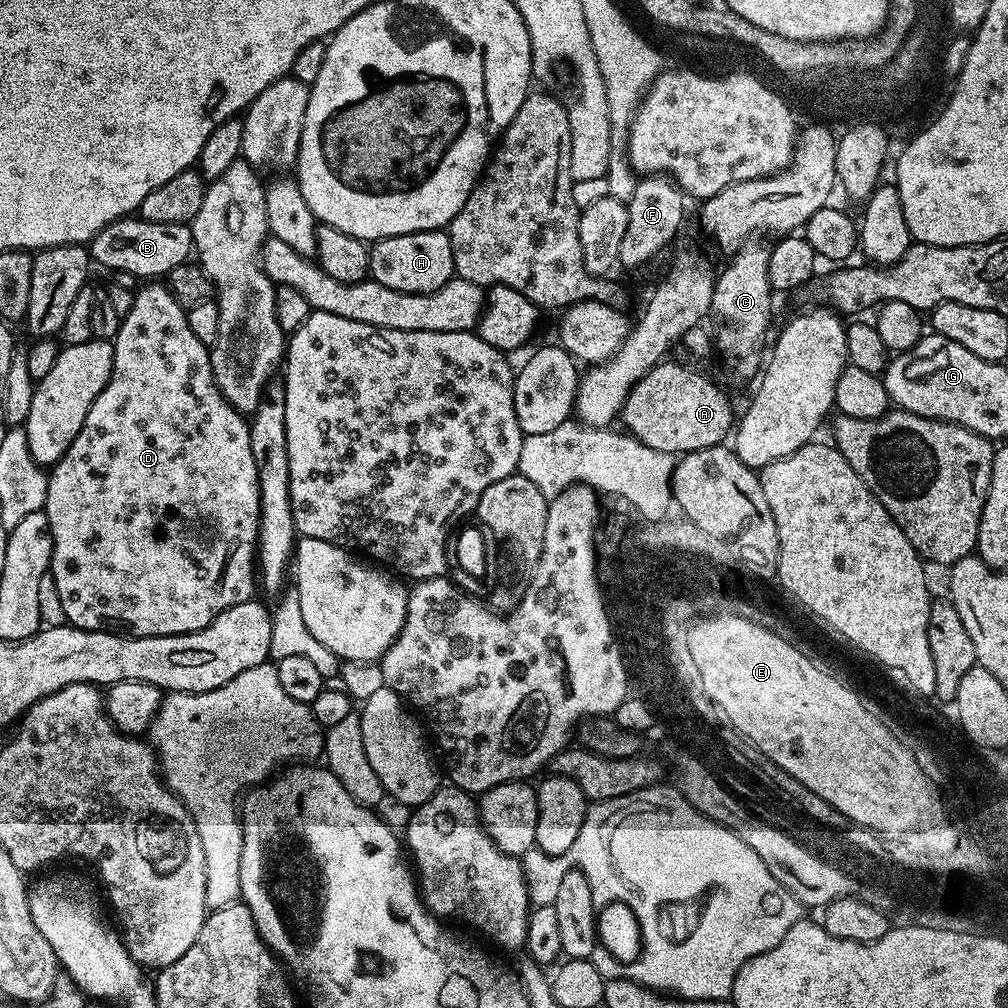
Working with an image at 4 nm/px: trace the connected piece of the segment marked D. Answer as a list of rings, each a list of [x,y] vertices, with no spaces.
[[[160,282],[145,284],[148,285],[136,292],[130,314],[121,319],[120,329],[112,345],[112,373],[102,394],[94,398],[90,414],[86,414],[86,422],[82,430],[78,430],[78,438],[70,442],[66,454],[62,454],[59,462],[51,465],[42,515],[48,520],[48,529],[52,535],[50,575],[58,590],[67,623],[74,628],[95,632],[118,632],[130,636],[177,636],[202,630],[220,612],[257,595],[260,487],[254,454],[250,454],[249,421],[241,412],[234,410],[234,406],[230,406],[230,402],[226,402],[226,398],[218,390],[208,357],[209,345],[198,342],[194,330],[190,330],[184,305],[179,304],[169,287]]]

